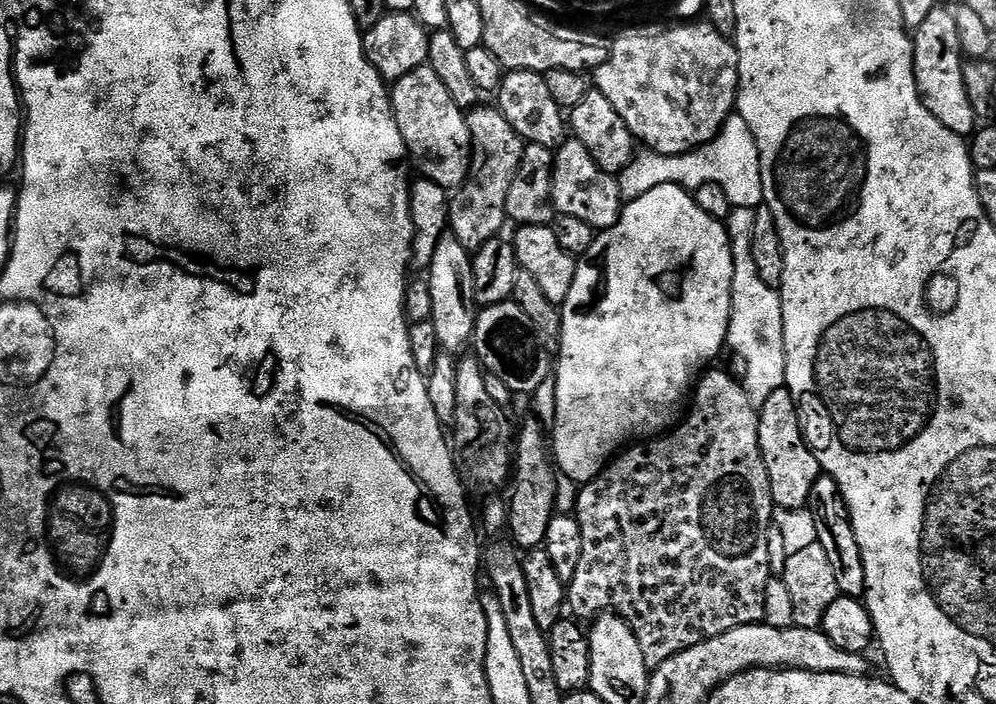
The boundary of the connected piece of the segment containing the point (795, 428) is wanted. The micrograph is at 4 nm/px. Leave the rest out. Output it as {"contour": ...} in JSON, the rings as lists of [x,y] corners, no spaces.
{"contour":[[[787,387],[779,388],[774,390],[774,394],[770,394],[770,398],[766,398],[766,406],[758,411],[760,449],[770,478],[772,503],[776,508],[803,509],[810,498],[810,490],[814,490],[814,482],[818,482],[822,475],[822,469],[818,458],[814,458],[811,448],[804,441],[800,414],[796,411],[794,398]]]}

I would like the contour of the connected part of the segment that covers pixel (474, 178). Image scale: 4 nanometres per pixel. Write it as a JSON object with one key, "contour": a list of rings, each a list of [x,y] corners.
{"contour":[[[477,106],[467,113],[472,142],[479,156],[478,167],[448,202],[451,235],[462,242],[469,254],[475,254],[479,248],[486,246],[486,242],[497,239],[503,233],[500,231],[508,220],[506,198],[510,194],[510,182],[514,182],[514,174],[518,174],[518,162],[522,162],[526,143],[516,133],[514,126],[506,122],[499,107],[484,107]]]}

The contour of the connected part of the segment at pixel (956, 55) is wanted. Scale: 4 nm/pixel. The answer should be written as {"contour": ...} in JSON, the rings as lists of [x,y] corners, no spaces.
{"contour":[[[937,6],[930,10],[926,22],[914,30],[912,42],[912,57],[914,58],[914,74],[916,85],[920,91],[920,101],[954,134],[968,138],[977,131],[978,117],[966,90],[966,82],[963,81],[963,68],[966,63],[966,55],[959,41],[958,23],[955,22],[955,11],[950,7]]]}

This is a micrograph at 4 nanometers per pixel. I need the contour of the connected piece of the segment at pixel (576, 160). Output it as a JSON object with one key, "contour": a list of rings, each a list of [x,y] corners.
{"contour":[[[574,138],[565,139],[554,155],[554,186],[552,187],[552,204],[561,216],[578,218],[592,228],[603,230],[614,226],[620,217],[622,197],[620,182],[613,173],[604,172],[594,162],[590,150]]]}

